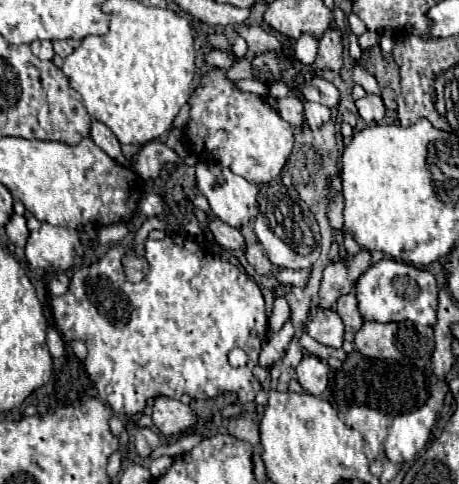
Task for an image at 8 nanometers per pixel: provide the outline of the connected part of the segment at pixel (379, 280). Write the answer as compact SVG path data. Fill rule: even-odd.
M383 258L377 264L371 264L355 284L359 312L365 320L373 322L411 320L417 324L433 326L437 314L437 292L437 280L431 272L391 258Z

